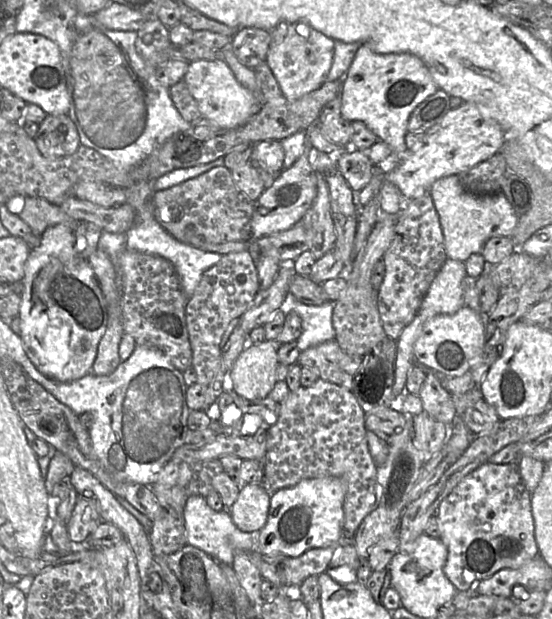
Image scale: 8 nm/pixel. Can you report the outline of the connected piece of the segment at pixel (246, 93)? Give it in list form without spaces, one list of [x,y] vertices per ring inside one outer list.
[[[222,59],[189,62],[182,81],[195,99],[202,118],[224,129],[232,129],[245,124],[259,112],[262,106],[261,97],[243,87]]]

